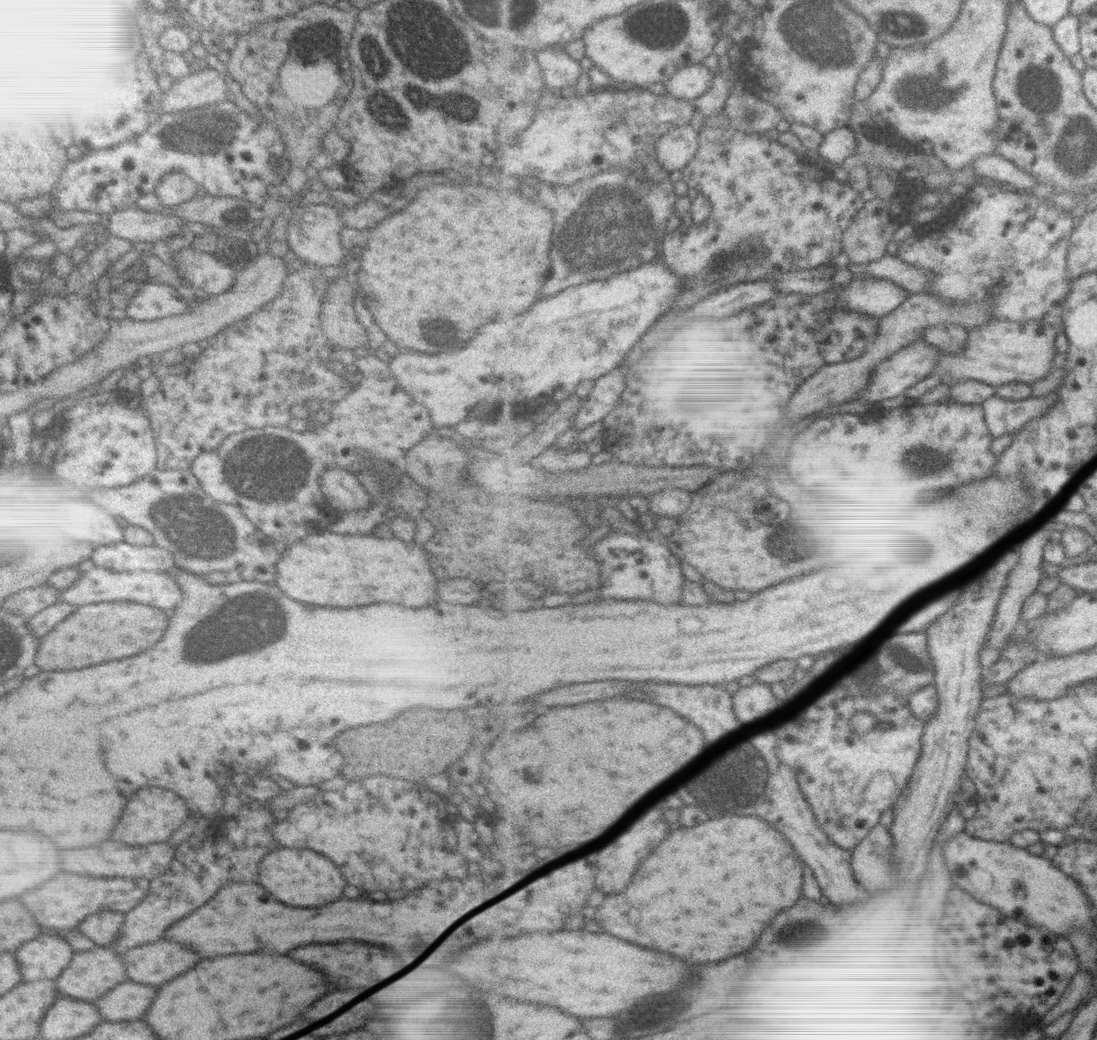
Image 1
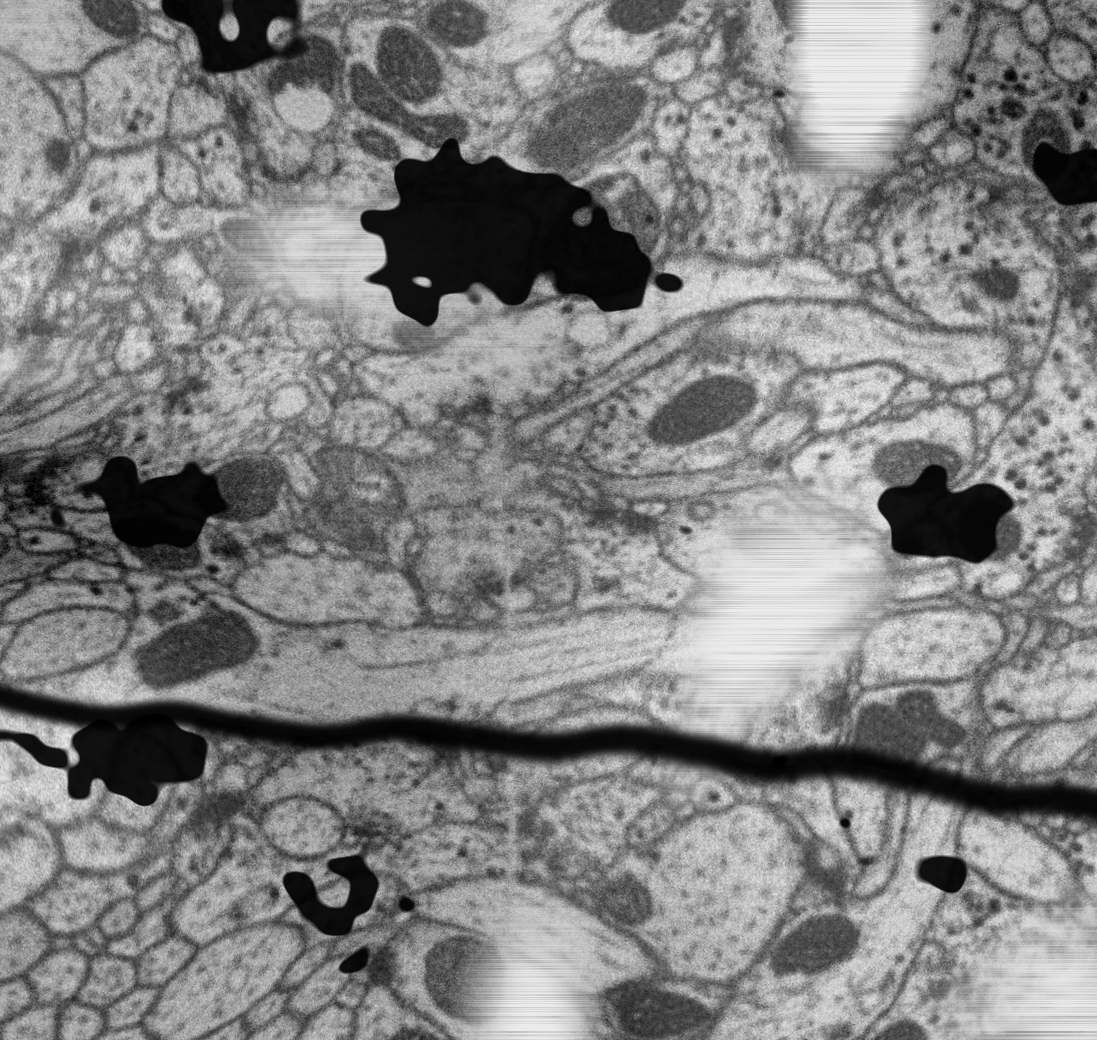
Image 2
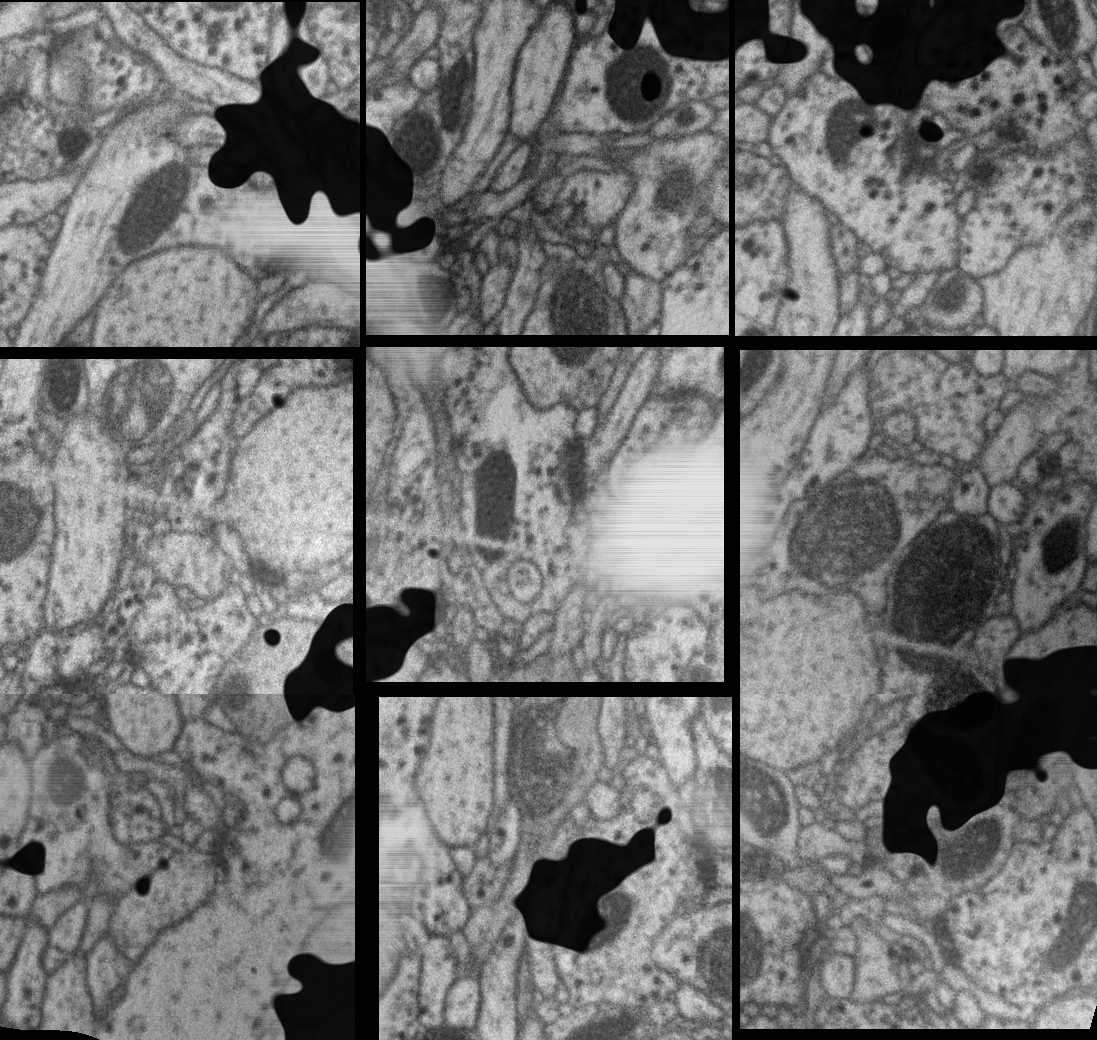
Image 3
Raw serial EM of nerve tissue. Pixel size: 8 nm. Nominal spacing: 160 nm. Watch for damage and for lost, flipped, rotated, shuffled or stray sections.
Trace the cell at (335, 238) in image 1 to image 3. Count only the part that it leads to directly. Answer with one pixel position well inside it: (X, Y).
(816, 842)

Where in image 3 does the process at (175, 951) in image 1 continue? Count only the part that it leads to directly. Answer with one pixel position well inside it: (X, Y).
(12, 897)

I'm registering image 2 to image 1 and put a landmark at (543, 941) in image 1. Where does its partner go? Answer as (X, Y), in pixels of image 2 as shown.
(558, 907)

